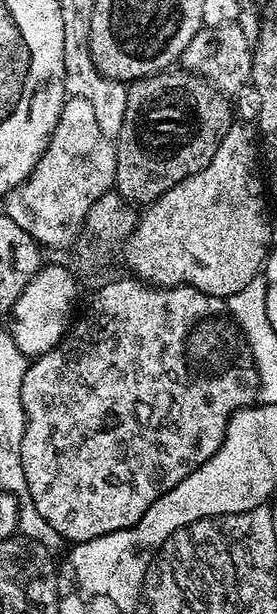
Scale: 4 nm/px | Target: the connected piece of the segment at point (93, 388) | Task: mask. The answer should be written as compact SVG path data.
M133 276L118 278L115 282L106 282L94 294L90 307L82 319L75 321L69 327L68 333L57 346L53 346L47 354L40 354L29 363L24 372L22 400L26 413L26 427L24 428L21 455L23 456L24 477L28 482L28 492L32 496L32 504L40 516L52 528L60 532L67 543L87 542L96 540L105 534L117 530L132 528L145 516L148 508L156 504L160 496L164 496L180 480L187 478L200 464L204 464L220 448L226 435L226 425L230 422L236 411L245 410L255 405L258 396L258 369L256 364L246 364L246 356L240 356L232 364L232 368L214 380L202 382L202 374L196 374L190 366L184 366L182 352L190 338L190 322L200 314L220 314L227 310L225 301L216 296L206 295L204 292L191 286L151 286Z

